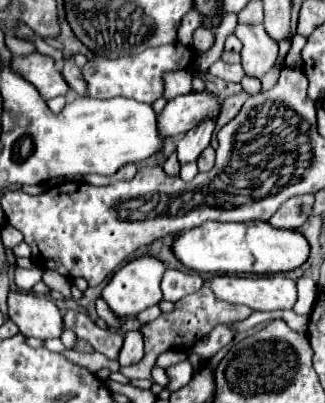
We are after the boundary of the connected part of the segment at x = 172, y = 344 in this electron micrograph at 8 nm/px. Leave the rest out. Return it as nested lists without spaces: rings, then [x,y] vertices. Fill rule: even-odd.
[[[203,286],[199,292],[181,298],[175,304],[173,312],[161,314],[157,320],[141,326],[139,332],[143,332],[143,336],[145,336],[145,356],[135,366],[121,368],[121,374],[125,374],[127,378],[151,378],[151,368],[153,368],[153,364],[161,352],[165,352],[165,350],[189,352],[193,348],[193,344],[197,340],[201,340],[201,330],[203,330],[203,336],[207,336],[217,324],[229,324],[233,320],[245,320],[249,314],[251,314],[249,306],[235,306],[229,302],[221,302],[215,298],[215,294],[207,286]]]

